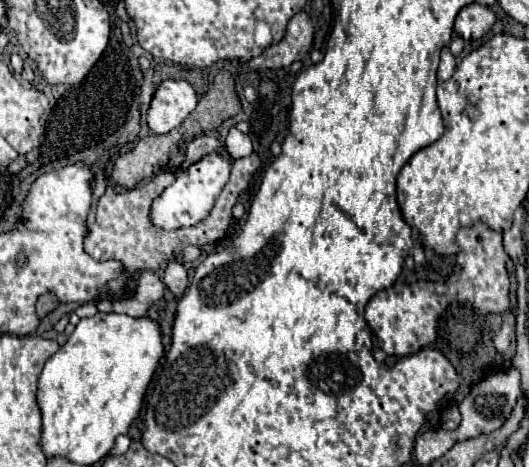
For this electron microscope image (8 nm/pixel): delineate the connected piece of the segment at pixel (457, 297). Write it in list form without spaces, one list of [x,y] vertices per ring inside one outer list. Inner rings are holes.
[[[484,223],[472,227],[462,227],[456,237],[460,253],[454,255],[454,261],[460,265],[460,273],[454,273],[446,283],[416,281],[412,285],[394,283],[390,289],[376,293],[366,305],[366,323],[378,337],[380,347],[388,355],[412,355],[420,347],[436,341],[436,323],[444,307],[450,303],[462,303],[476,307],[478,313],[486,315],[490,311],[504,313],[510,307],[508,289],[510,281],[506,279],[506,251],[502,247],[502,233],[488,229]]]

